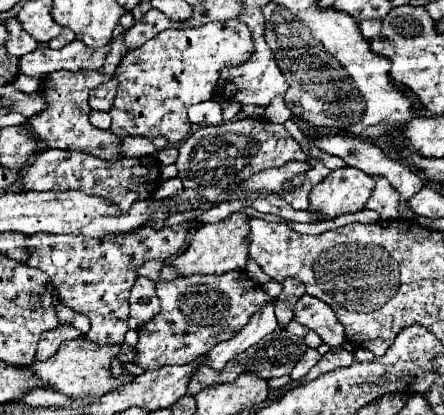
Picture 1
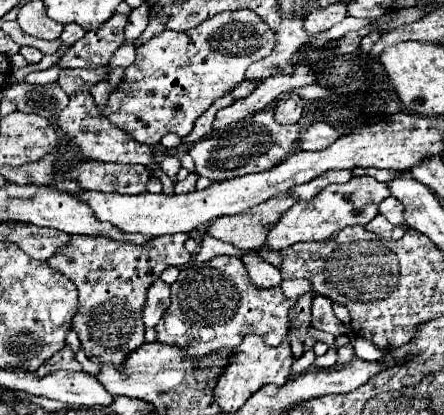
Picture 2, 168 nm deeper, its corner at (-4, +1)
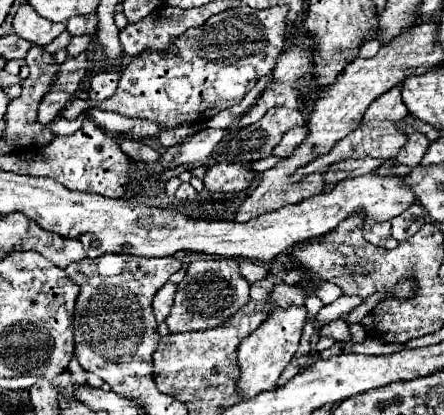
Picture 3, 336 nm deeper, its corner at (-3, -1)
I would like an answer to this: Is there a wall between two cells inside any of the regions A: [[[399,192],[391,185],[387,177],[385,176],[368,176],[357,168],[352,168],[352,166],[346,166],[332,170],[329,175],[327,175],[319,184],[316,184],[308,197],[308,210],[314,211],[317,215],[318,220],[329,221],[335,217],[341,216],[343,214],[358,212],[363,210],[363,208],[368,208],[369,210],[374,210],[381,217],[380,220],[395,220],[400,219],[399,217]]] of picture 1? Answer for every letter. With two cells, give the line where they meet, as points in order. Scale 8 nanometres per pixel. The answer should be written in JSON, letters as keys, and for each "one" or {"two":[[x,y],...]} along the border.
{"A":{"two":[[374,177],[374,186],[370,196],[364,203],[364,207]]}}

